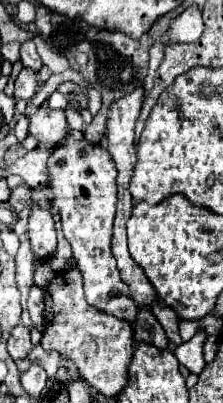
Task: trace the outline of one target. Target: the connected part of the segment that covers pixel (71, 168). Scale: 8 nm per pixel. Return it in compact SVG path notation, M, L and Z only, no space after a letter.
M69 133L63 145L53 151L47 171L51 205L61 213L65 239L71 243L77 269L83 275L85 299L99 311L133 323L141 307L131 299L131 291L121 279L115 257L111 253L113 219L117 205L117 169L109 157L109 151L103 145L89 145L83 137L75 139Z

